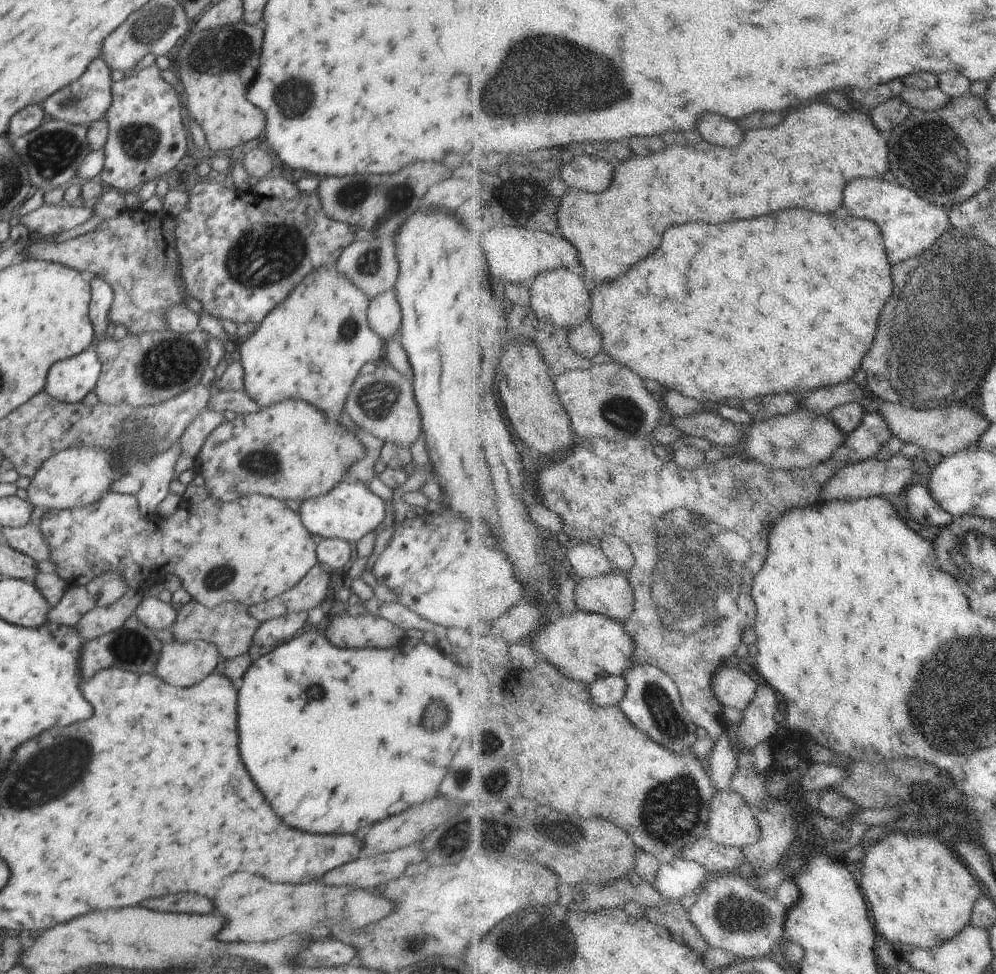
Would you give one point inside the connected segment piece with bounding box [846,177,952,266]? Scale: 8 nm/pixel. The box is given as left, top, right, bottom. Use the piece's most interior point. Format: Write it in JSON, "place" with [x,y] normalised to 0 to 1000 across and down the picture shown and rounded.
{"place":[915,230]}

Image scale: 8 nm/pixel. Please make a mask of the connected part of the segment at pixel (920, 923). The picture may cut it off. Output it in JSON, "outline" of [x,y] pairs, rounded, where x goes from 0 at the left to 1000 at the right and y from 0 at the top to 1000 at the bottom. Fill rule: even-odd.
{"outline":[[[896,854],[870,872],[866,883],[866,912],[878,933],[879,950],[898,971],[916,969],[924,973],[938,973],[958,963],[976,946],[976,930],[982,924],[984,908],[964,887],[947,862],[932,858],[918,859],[912,854]]]}

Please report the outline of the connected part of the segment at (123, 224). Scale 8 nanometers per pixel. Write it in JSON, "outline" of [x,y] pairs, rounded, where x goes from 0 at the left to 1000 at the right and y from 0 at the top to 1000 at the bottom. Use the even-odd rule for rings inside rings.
{"outline":[[[127,214],[116,224],[106,225],[100,232],[84,242],[80,241],[66,248],[34,248],[28,255],[24,255],[21,261],[34,267],[46,267],[46,269],[58,269],[84,282],[100,283],[110,294],[113,300],[111,331],[123,333],[128,343],[149,343],[157,340],[168,339],[165,320],[175,314],[186,314],[184,303],[190,303],[189,296],[179,279],[181,261],[177,255],[177,224],[170,219],[151,220],[142,215]]]}

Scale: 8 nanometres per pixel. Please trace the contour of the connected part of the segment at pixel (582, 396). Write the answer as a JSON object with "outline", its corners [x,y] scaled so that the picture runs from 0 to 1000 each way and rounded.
{"outline":[[[618,372],[596,375],[590,380],[576,380],[557,388],[564,413],[575,429],[578,448],[583,453],[607,450],[614,454],[657,450],[667,427],[665,411],[651,400],[645,389],[644,384],[635,378]]]}

